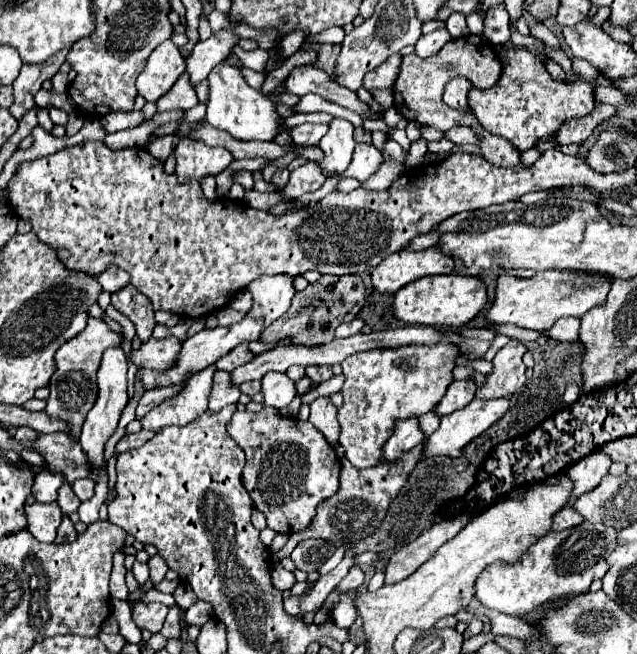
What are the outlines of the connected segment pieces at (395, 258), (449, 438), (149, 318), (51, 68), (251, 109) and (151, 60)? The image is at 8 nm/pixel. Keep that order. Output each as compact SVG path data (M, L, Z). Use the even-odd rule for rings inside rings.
M430 247L424 251L398 251L390 255L384 263L370 271L372 285L380 293L394 295L404 285L422 279L426 275L444 275L452 273L454 259L444 255L438 247Z
M474 399L460 411L452 415L444 415L438 431L434 431L426 439L424 457L432 455L448 455L458 457L462 447L470 443L474 437L484 433L494 421L498 421L510 409L510 399Z
M126 285L122 287L122 291L114 291L112 305L134 323L136 335L140 341L146 341L152 337L152 329L156 325L152 303L150 299L146 299L146 295L142 295L140 291L134 291L134 285Z
M60 51L52 55L48 61L38 65L24 65L20 69L18 79L12 83L14 87L14 103L10 107L10 113L20 119L28 109L34 107L34 95L40 91L42 83L46 79L52 79L58 71L58 67L66 61L66 51Z
M228 61L218 63L212 73L208 75L210 85L210 99L208 99L208 113L206 121L218 129L228 131L232 137L242 141L252 139L272 139L276 135L276 127L282 121L274 109L274 103L262 95L260 91L254 91L244 75L240 65L232 65Z
M166 39L148 57L144 71L136 79L136 89L146 101L158 101L162 95L166 95L166 91L170 91L184 69L186 63L180 49Z

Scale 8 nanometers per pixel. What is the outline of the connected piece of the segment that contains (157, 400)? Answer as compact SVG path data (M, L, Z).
M186 381L178 383L178 387L160 387L160 389L154 389L154 391L146 391L138 403L138 409L136 409L136 419L142 419L148 411L152 411L156 405L160 405L162 401L166 399L172 399L176 397L182 389L184 389Z

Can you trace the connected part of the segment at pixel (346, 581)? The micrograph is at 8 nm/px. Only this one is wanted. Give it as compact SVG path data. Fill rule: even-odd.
M352 567L352 569L346 573L346 577L336 585L336 589L342 591L342 593L346 593L346 591L352 591L352 589L360 589L362 583L364 583L364 573L362 573L362 569L360 569L360 567Z

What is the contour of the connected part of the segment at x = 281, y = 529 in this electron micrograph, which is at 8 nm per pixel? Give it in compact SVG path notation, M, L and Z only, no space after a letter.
M264 407L258 413L242 409L236 411L234 417L230 419L228 433L246 453L242 483L250 491L254 507L266 515L268 527L272 531L286 535L302 531L312 521L318 503L322 503L324 499L332 497L338 491L340 461L336 457L334 447L328 445L324 435L310 421L298 421L298 419L292 421L292 417L282 417L274 407Z

